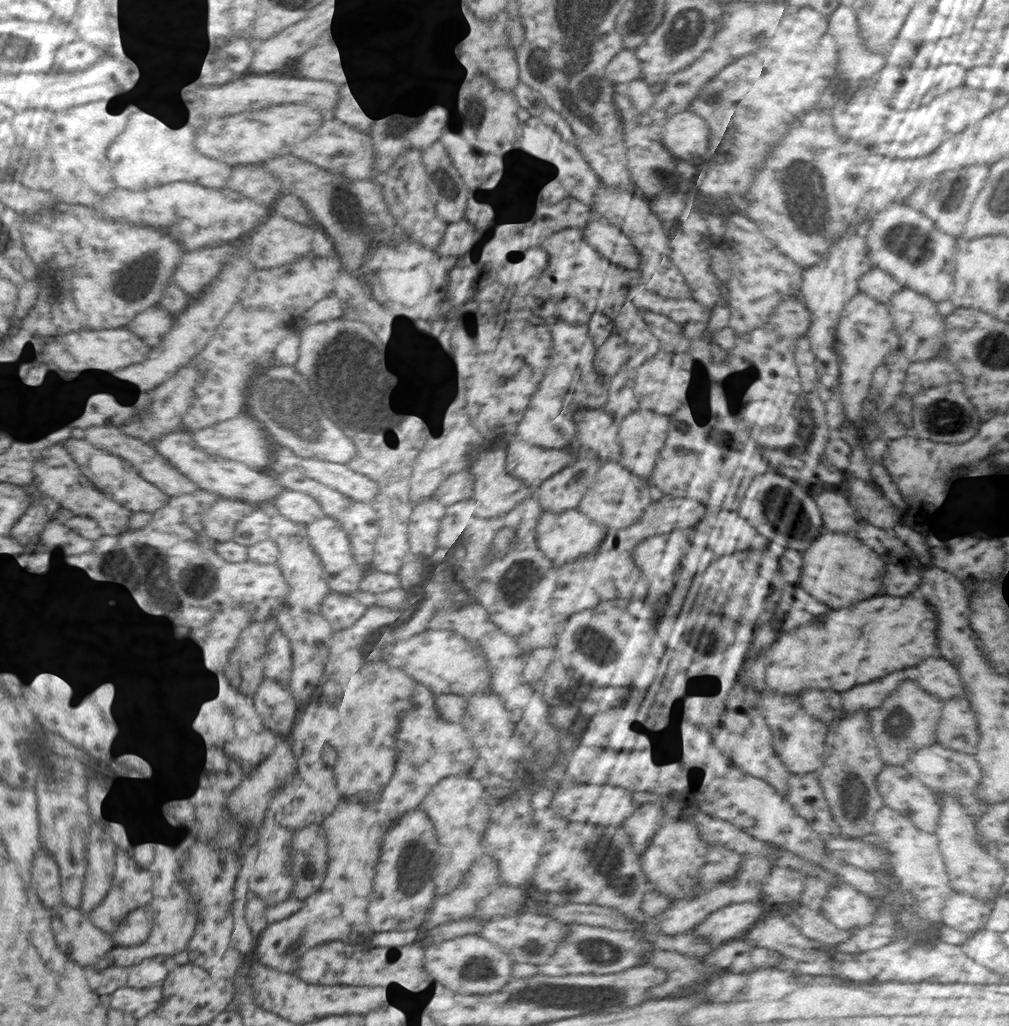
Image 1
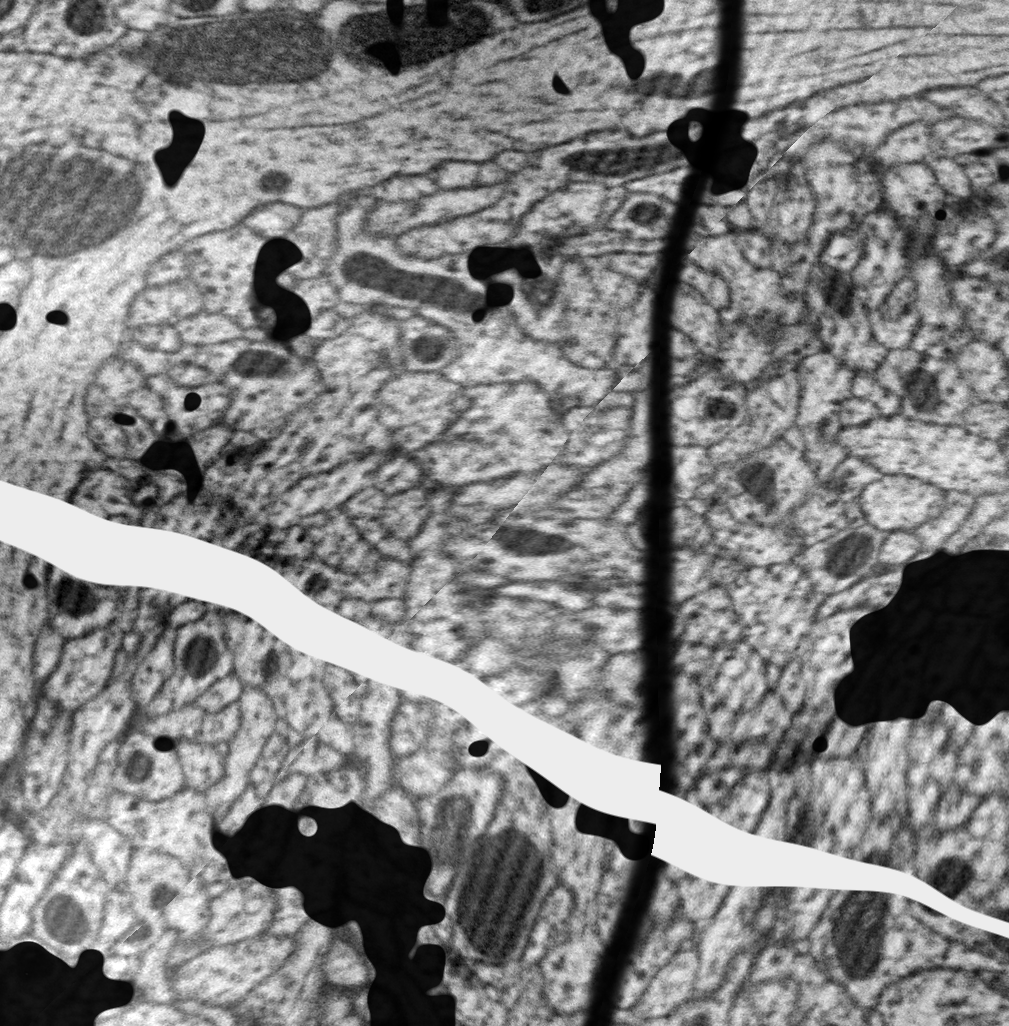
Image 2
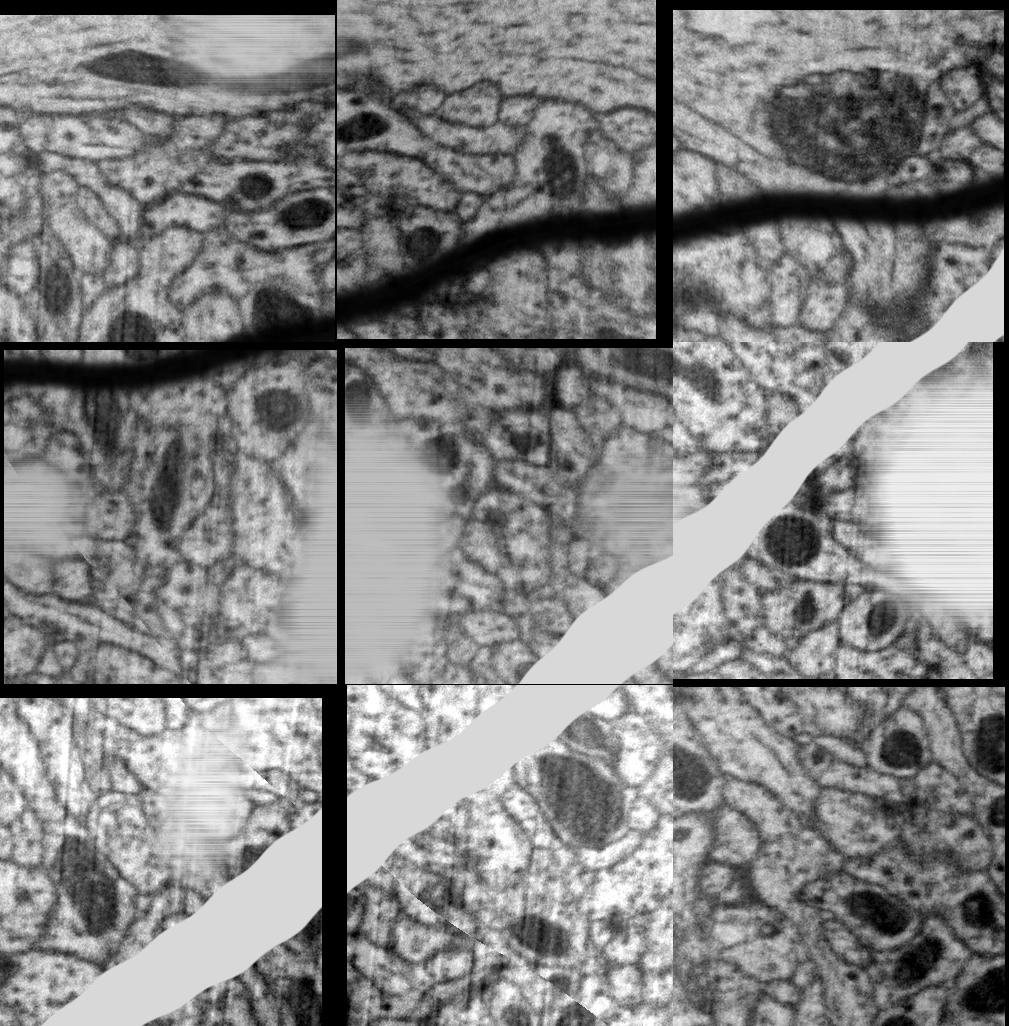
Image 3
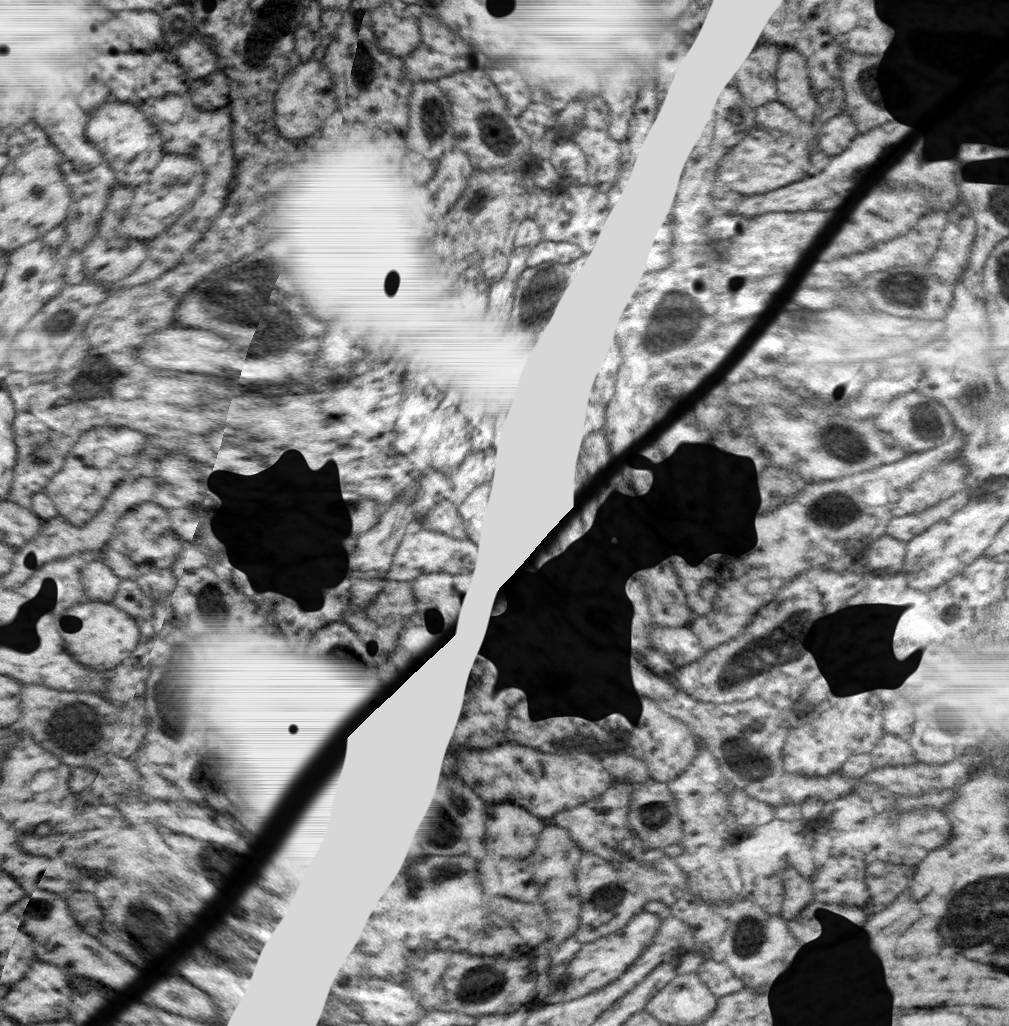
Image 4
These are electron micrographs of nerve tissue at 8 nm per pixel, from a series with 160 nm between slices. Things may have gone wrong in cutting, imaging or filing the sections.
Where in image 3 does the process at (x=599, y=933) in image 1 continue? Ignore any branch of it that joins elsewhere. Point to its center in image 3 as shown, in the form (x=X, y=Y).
(x=260, y=183)

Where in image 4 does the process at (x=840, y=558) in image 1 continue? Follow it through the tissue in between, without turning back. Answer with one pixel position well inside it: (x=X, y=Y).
(x=98, y=634)

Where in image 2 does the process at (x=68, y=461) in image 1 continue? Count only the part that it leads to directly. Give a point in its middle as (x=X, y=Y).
(x=258, y=715)

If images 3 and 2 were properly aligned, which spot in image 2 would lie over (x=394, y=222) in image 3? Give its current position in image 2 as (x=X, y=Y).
(x=566, y=255)

